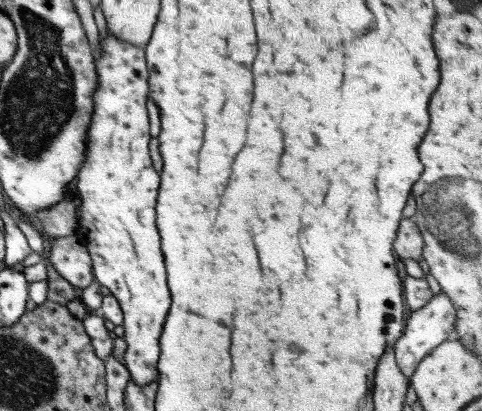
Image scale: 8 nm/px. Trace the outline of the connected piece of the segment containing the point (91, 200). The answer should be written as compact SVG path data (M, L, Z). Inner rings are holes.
M105 33L103 39L99 39L98 45L99 55L94 59L95 73L97 74L96 88L92 93L93 111L89 120L89 125L86 129L86 142L84 149L84 156L82 157L79 171L77 171L77 177L75 177L76 195L78 195L80 204L76 209L76 222L77 230L74 235L76 239L83 243L87 250L88 256L91 262L91 271L99 285L107 287L107 291L115 297L122 311L122 327L123 327L123 339L126 345L124 350L124 365L128 369L131 381L137 386L149 385L151 381L158 381L158 371L156 370L156 361L158 360L159 348L158 337L161 333L165 316L167 315L170 304L170 293L166 286L166 269L164 268L164 259L160 250L160 237L155 223L155 204L159 187L160 179L157 171L153 169L150 155L148 154L148 143L150 135L148 132L148 113L146 110L146 103L148 100L148 69L145 65L144 49L143 47L129 45L125 41L119 41L115 39L111 33Z

